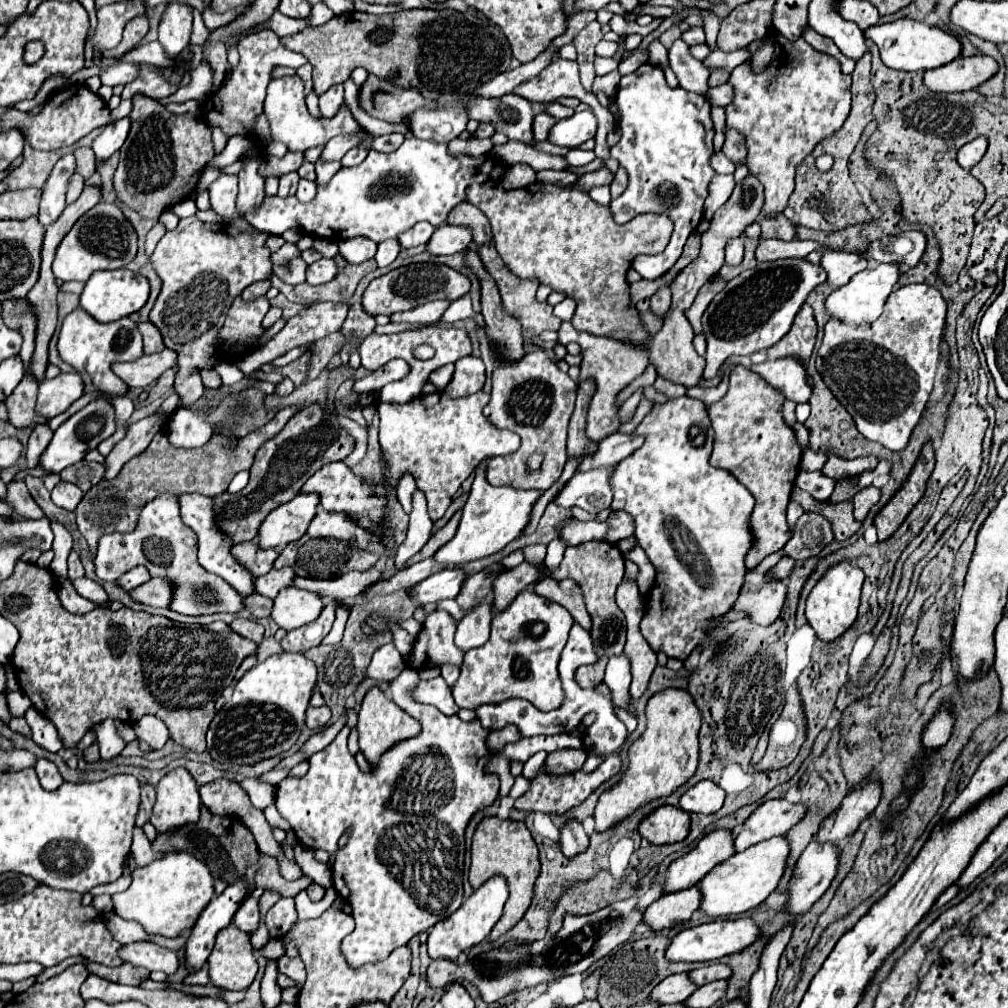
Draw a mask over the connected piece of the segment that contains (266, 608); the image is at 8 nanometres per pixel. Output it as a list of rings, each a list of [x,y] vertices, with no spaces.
[[[258,592],[250,594],[244,598],[244,608],[252,614],[252,618],[260,620],[260,618],[268,618],[270,610],[272,610],[272,600],[260,596]]]

